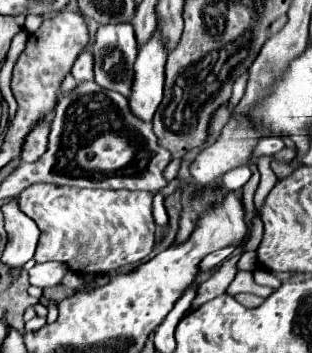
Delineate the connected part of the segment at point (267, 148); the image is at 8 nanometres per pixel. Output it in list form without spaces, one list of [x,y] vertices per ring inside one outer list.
[[[267,136],[260,139],[254,150],[252,163],[257,165],[261,156],[267,155],[273,157],[278,151],[285,147],[284,141],[280,136]]]

